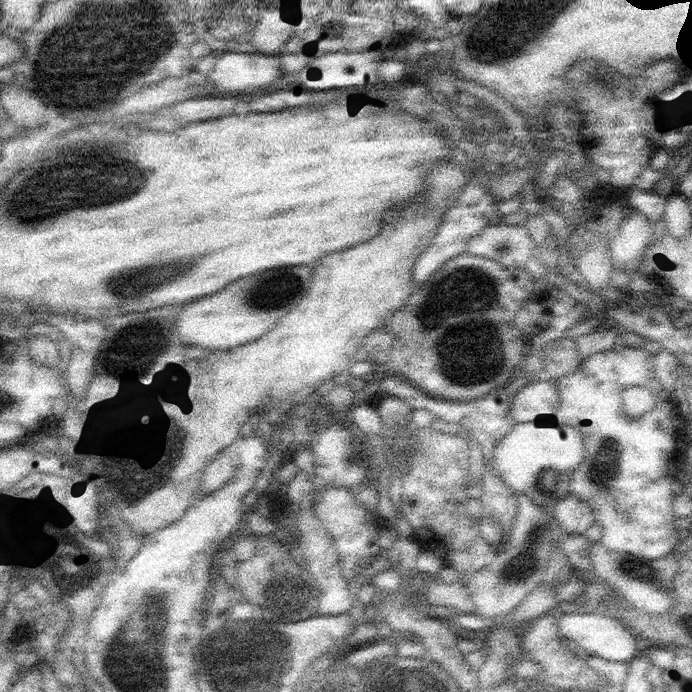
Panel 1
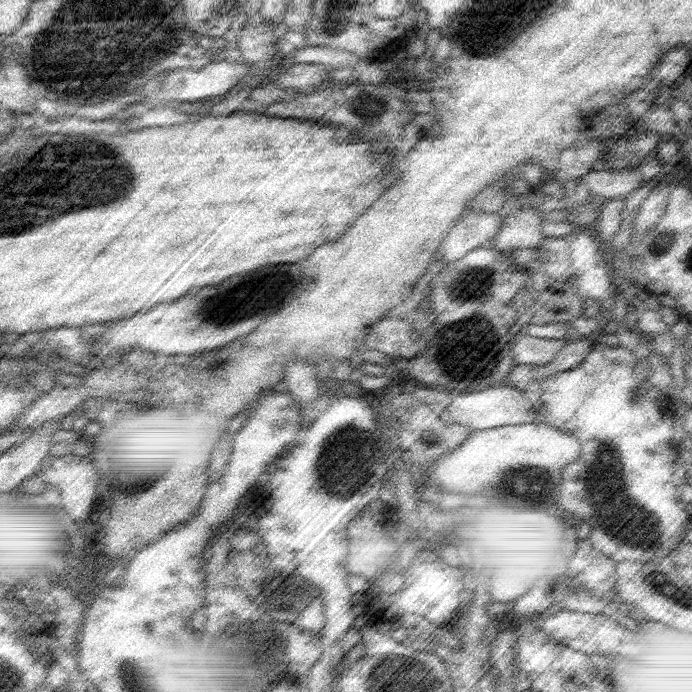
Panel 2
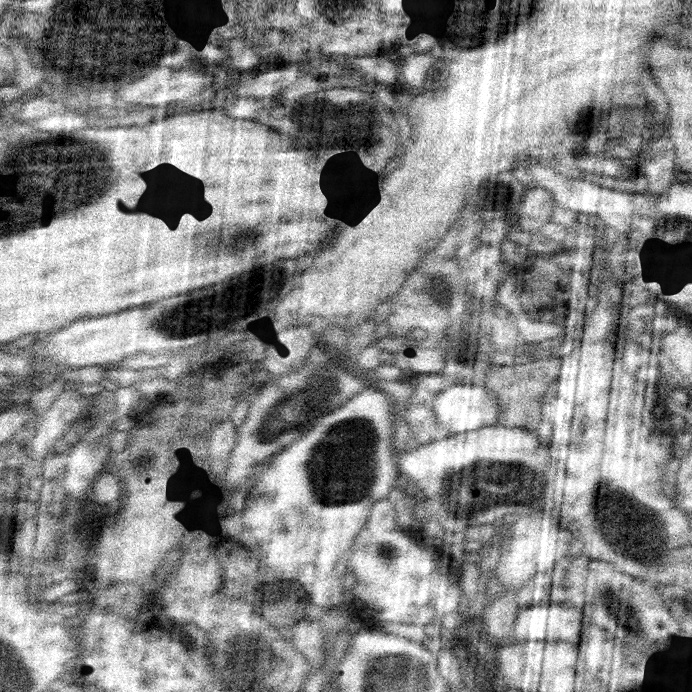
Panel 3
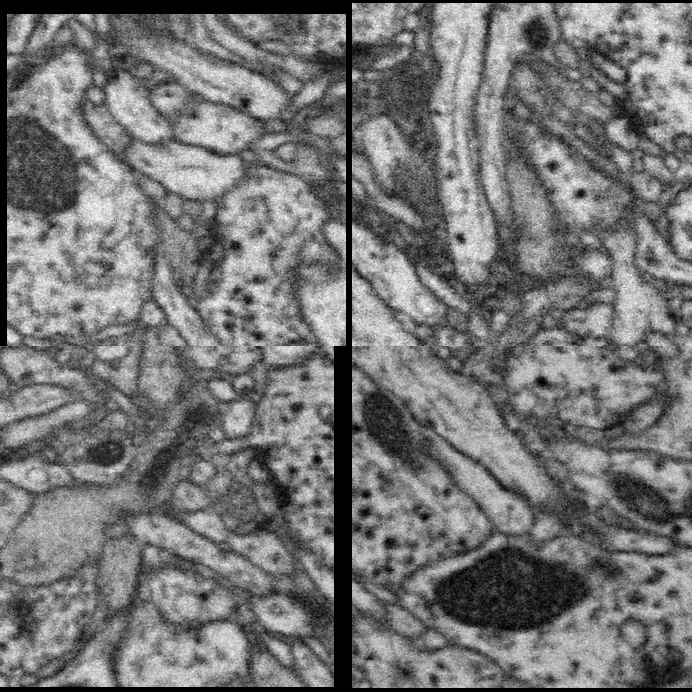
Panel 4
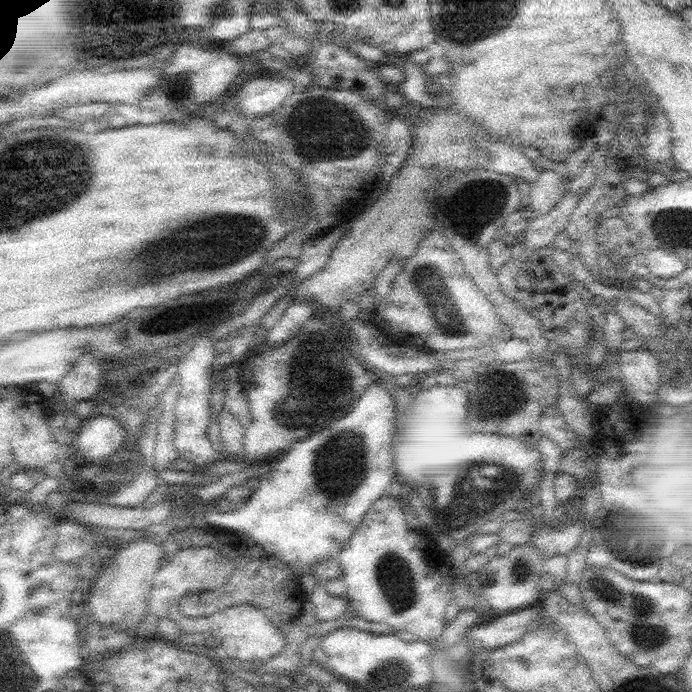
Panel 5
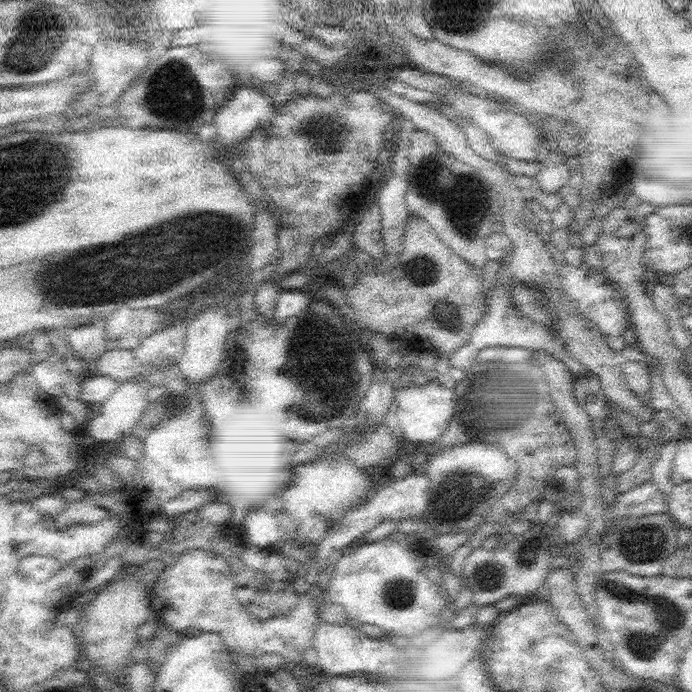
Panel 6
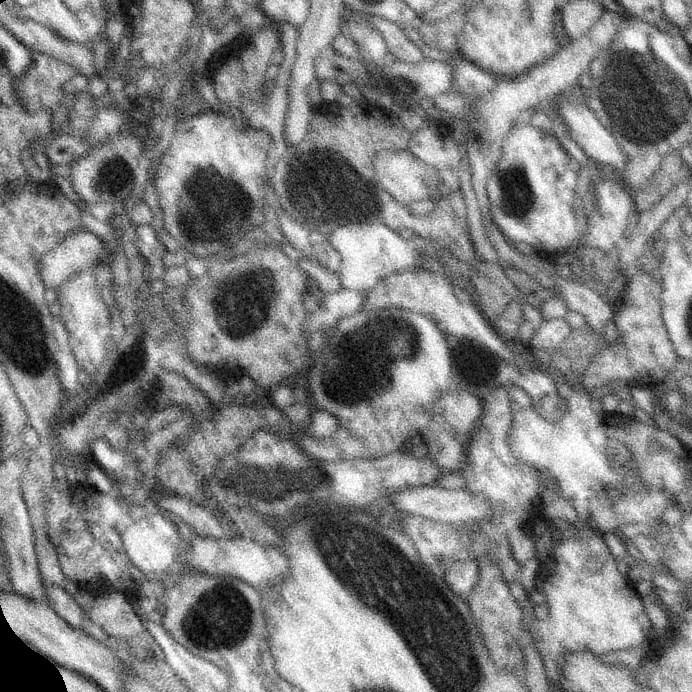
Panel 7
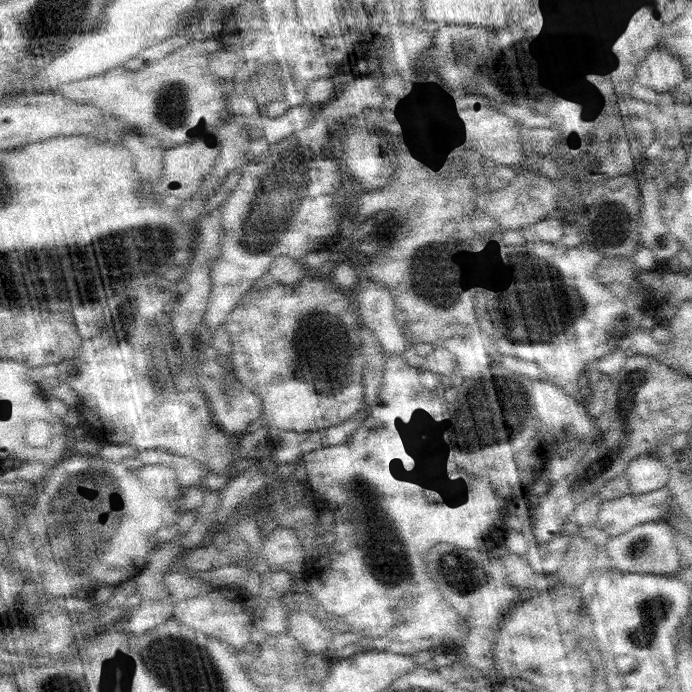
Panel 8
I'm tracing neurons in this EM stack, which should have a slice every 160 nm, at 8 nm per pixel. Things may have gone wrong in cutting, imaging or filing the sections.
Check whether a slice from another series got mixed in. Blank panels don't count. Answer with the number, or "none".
4

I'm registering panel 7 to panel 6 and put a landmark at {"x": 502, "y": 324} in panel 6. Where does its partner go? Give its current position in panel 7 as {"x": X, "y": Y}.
{"x": 249, "y": 222}

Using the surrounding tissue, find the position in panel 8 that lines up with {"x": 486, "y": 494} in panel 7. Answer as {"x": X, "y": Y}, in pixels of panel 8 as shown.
{"x": 148, "y": 393}

